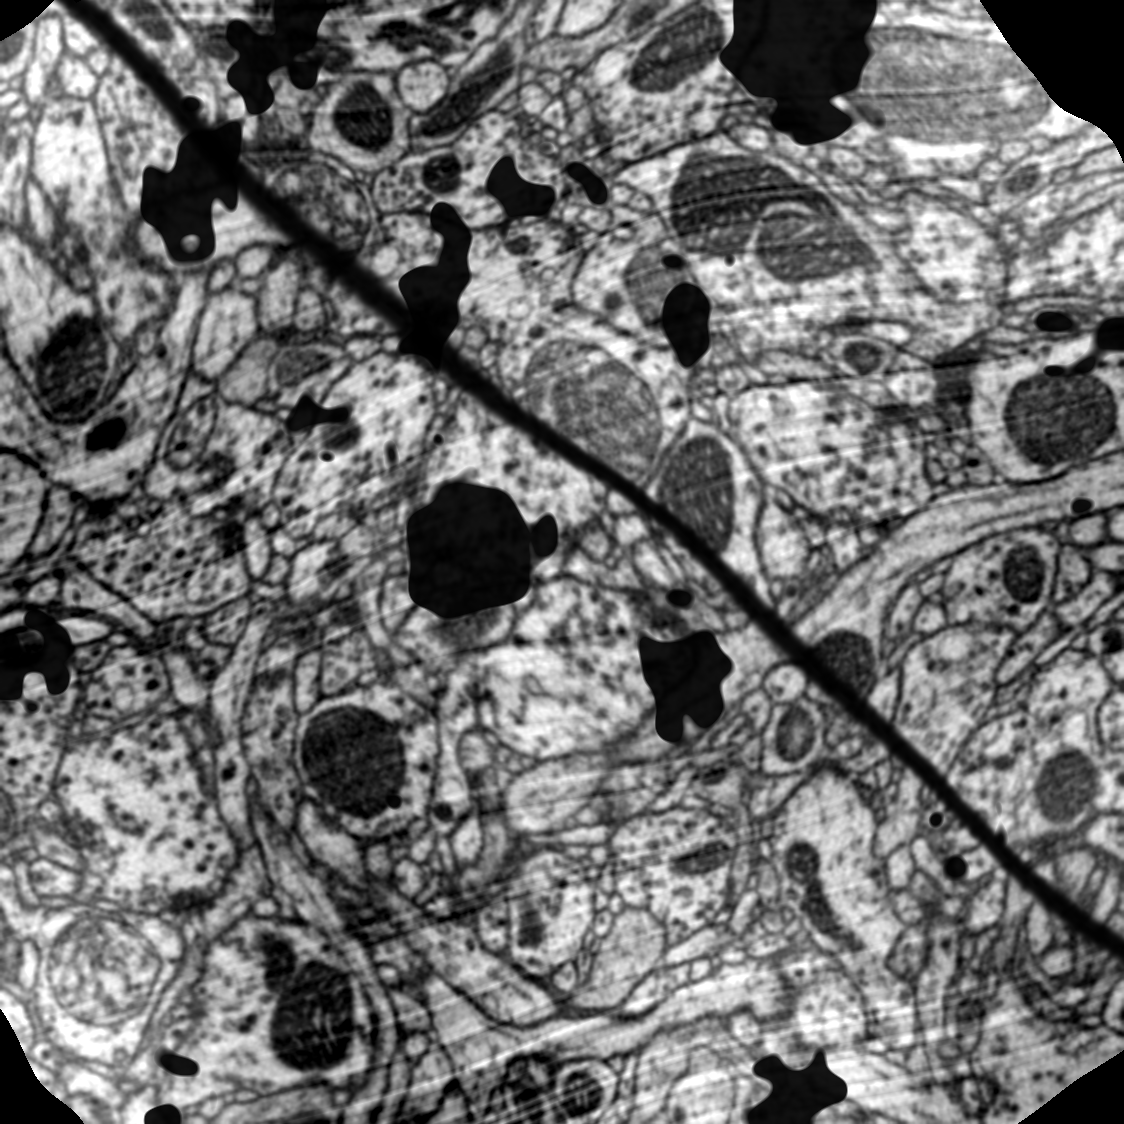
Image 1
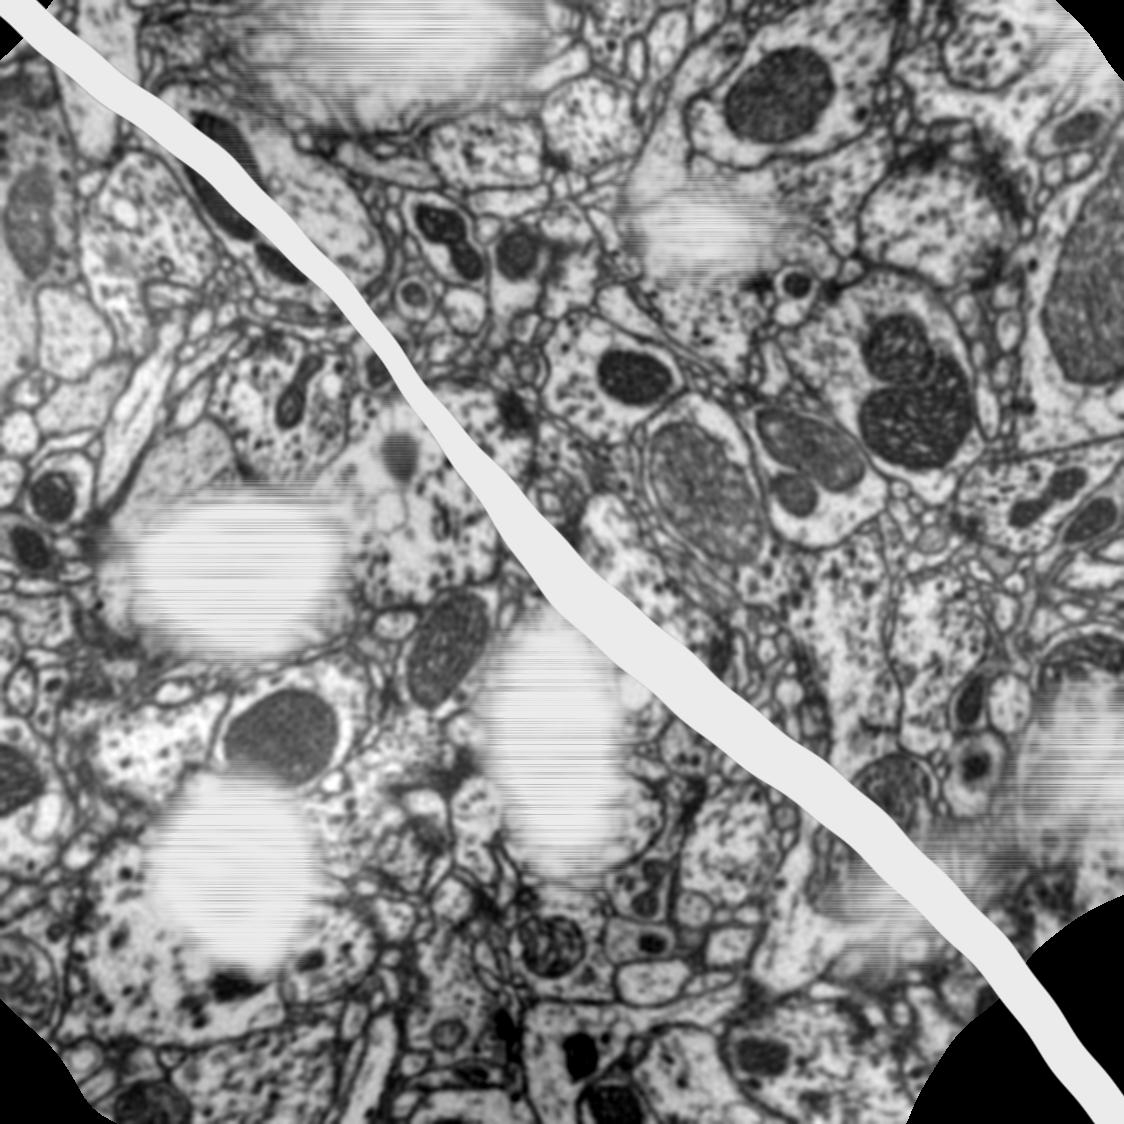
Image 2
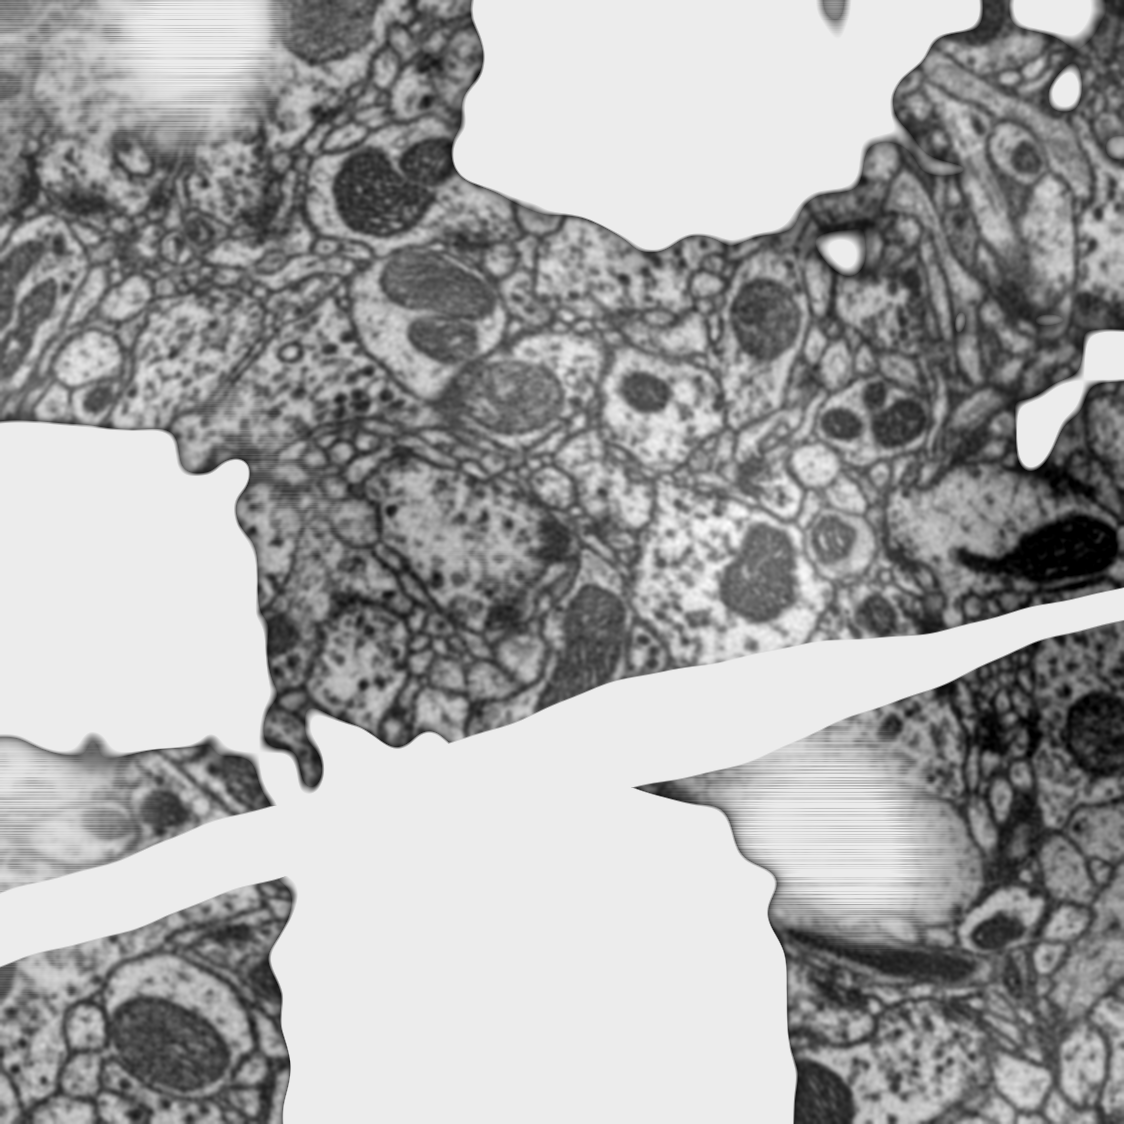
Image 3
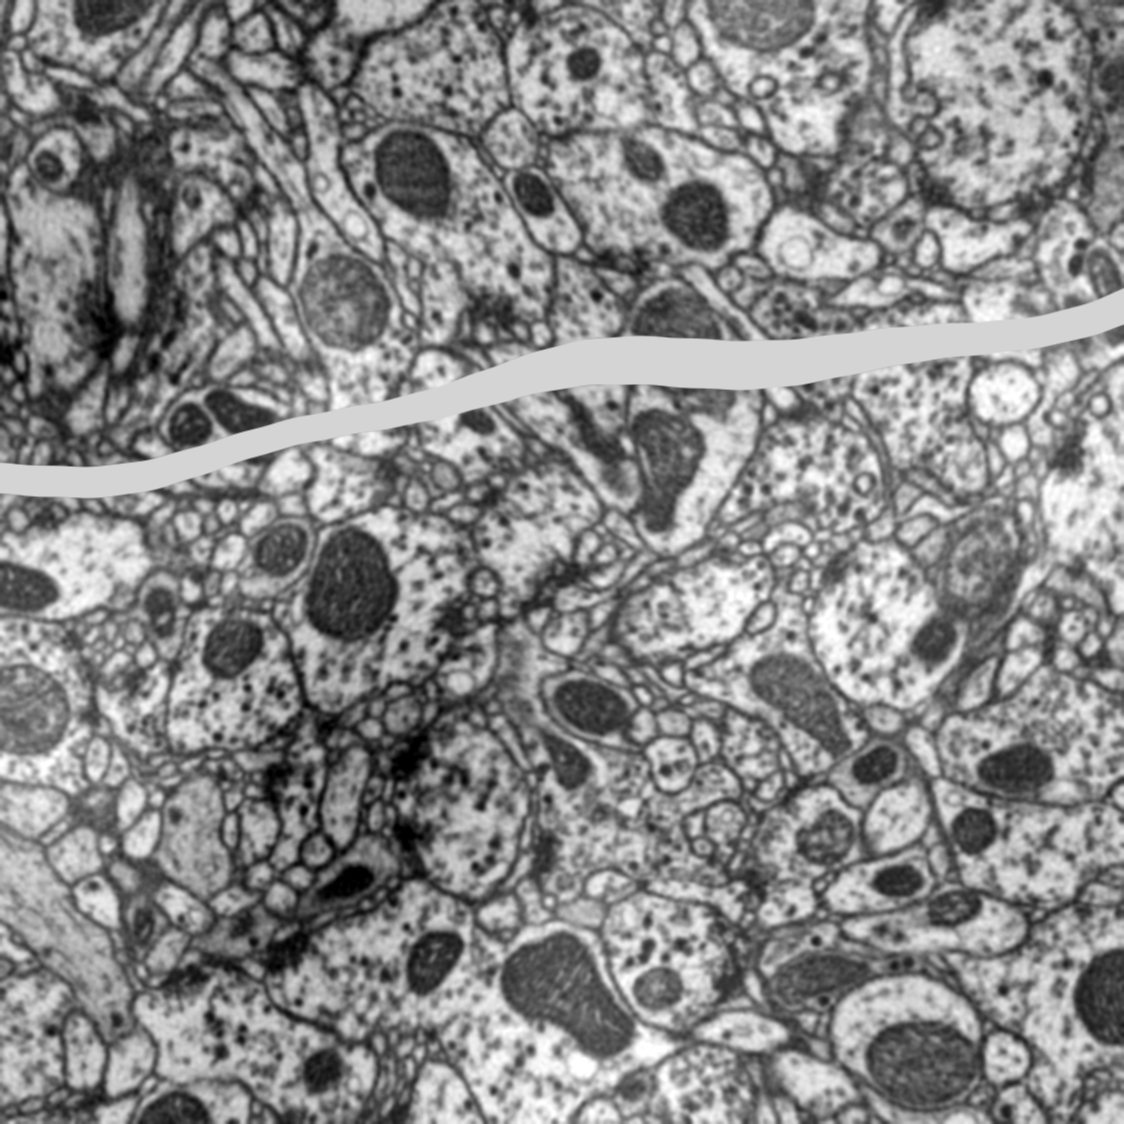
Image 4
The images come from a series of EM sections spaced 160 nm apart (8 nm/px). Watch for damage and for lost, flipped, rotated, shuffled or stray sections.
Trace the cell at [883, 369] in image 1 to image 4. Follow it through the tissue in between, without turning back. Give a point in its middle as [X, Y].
[550, 222]

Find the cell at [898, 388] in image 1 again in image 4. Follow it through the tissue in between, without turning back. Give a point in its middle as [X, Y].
[514, 139]

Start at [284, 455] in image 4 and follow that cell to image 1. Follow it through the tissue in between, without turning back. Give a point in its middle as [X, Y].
[788, 683]

